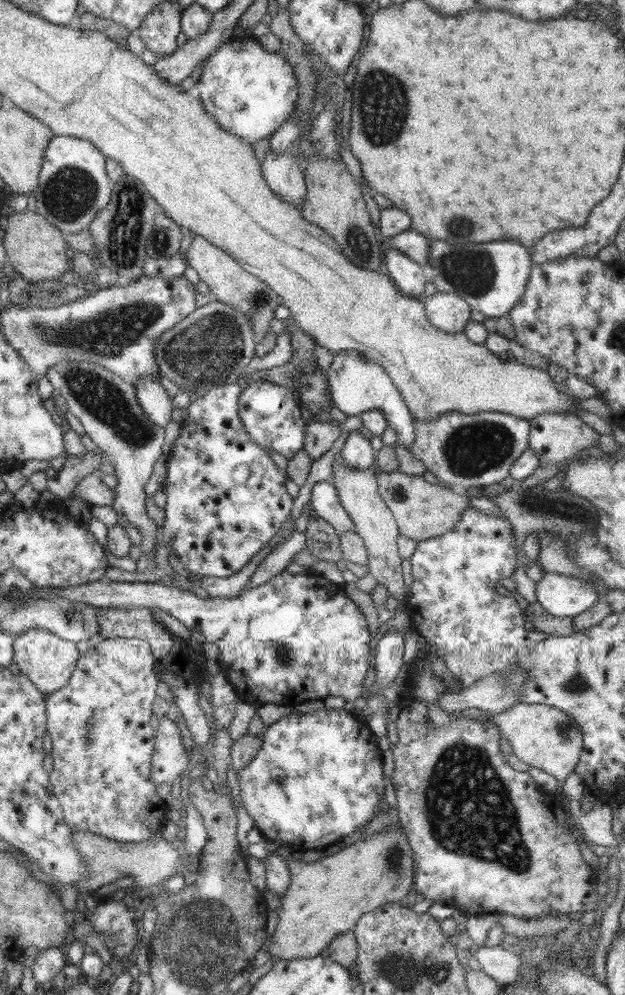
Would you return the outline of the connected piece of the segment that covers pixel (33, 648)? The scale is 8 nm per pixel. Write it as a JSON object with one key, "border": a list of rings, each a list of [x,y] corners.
{"border":[[[31,628],[13,638],[13,660],[41,693],[50,694],[62,688],[76,668],[80,654],[77,643],[64,640],[51,632]]]}

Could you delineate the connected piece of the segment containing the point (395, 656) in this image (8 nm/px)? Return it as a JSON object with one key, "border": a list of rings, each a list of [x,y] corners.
{"border":[[[404,630],[400,633],[384,633],[378,640],[375,648],[375,673],[379,688],[386,688],[392,684],[398,676],[398,672],[404,664]]]}

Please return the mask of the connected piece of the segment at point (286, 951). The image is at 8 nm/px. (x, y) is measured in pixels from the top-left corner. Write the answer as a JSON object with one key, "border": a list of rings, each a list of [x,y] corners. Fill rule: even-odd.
{"border":[[[400,822],[388,833],[365,834],[349,847],[330,849],[316,862],[295,860],[291,851],[290,847],[280,846],[277,852],[285,858],[291,883],[282,896],[276,930],[264,942],[268,953],[279,960],[323,954],[336,937],[353,931],[363,913],[376,911],[388,902],[399,902],[412,890],[416,871],[413,850]]]}

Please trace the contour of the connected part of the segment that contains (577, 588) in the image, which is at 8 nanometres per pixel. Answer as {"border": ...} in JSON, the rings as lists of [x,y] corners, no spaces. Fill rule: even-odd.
{"border":[[[545,572],[536,584],[537,602],[555,617],[573,617],[586,612],[599,599],[594,587],[574,576]]]}

